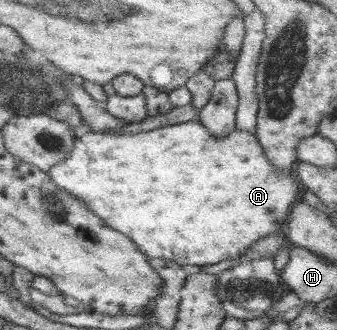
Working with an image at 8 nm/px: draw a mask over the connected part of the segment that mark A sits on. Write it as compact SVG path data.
M194 120L138 133L116 134L106 131L95 132L90 129L86 131L79 130L74 138L74 149L71 150L64 161L58 162L48 173L58 189L64 189L70 195L76 195L80 201L84 201L86 208L94 212L108 227L128 235L138 245L138 249L142 250L142 253L145 253L148 258L172 260L182 267L184 265L214 265L214 263L220 263L220 261L239 259L239 257L244 257L246 251L258 239L273 234L284 234L284 225L288 220L289 213L296 202L298 193L303 190L293 172L281 172L270 165L255 134L236 128L227 136L215 136L199 121Z

